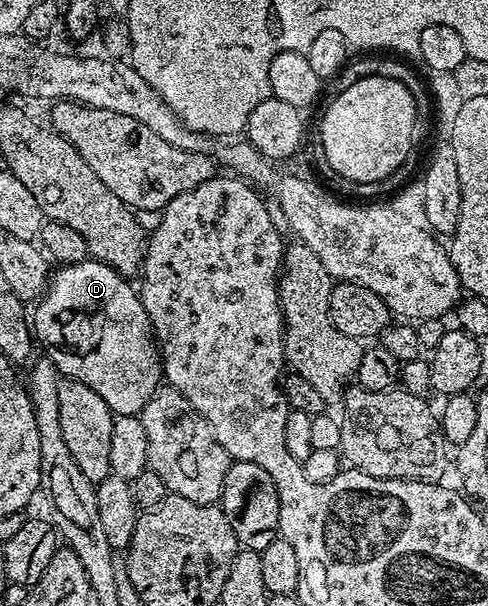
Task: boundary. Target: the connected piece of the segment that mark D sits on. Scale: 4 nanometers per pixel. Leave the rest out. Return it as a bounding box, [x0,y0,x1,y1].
[32,259,164,417]

